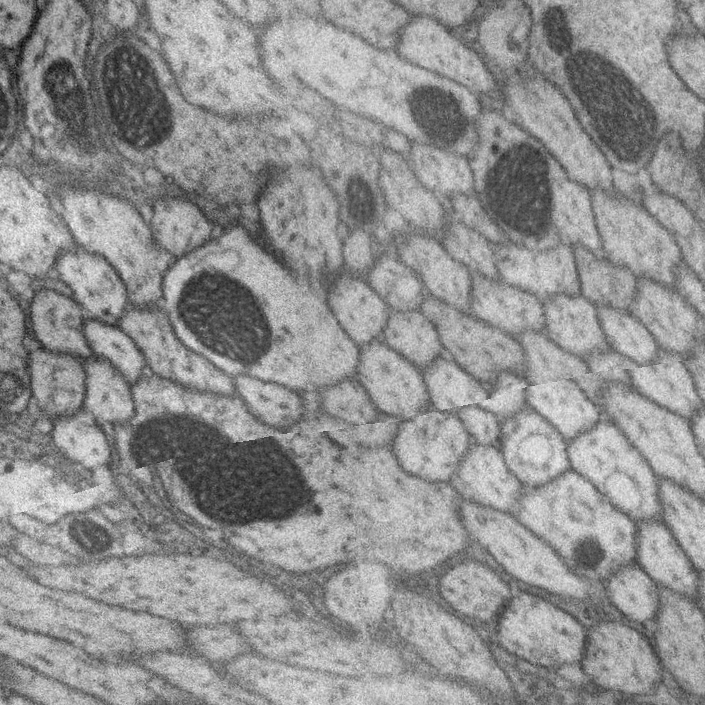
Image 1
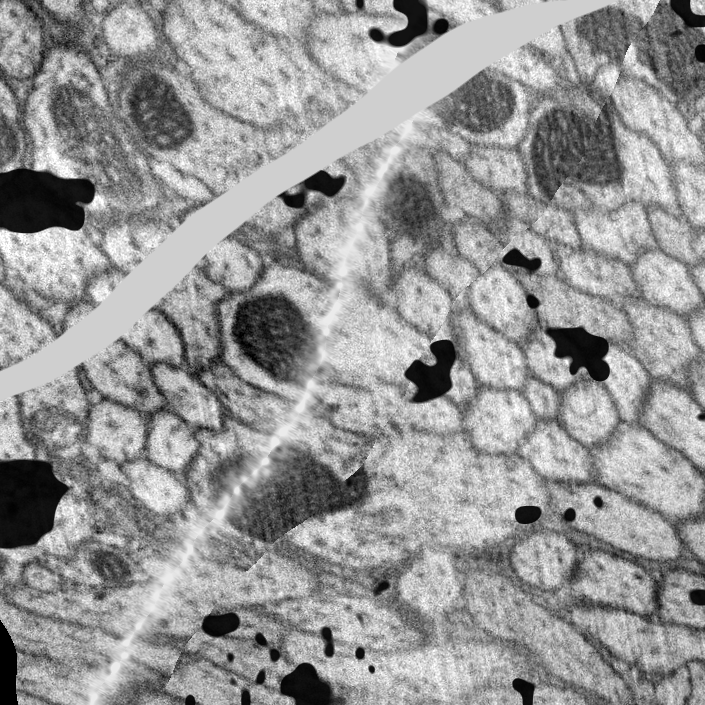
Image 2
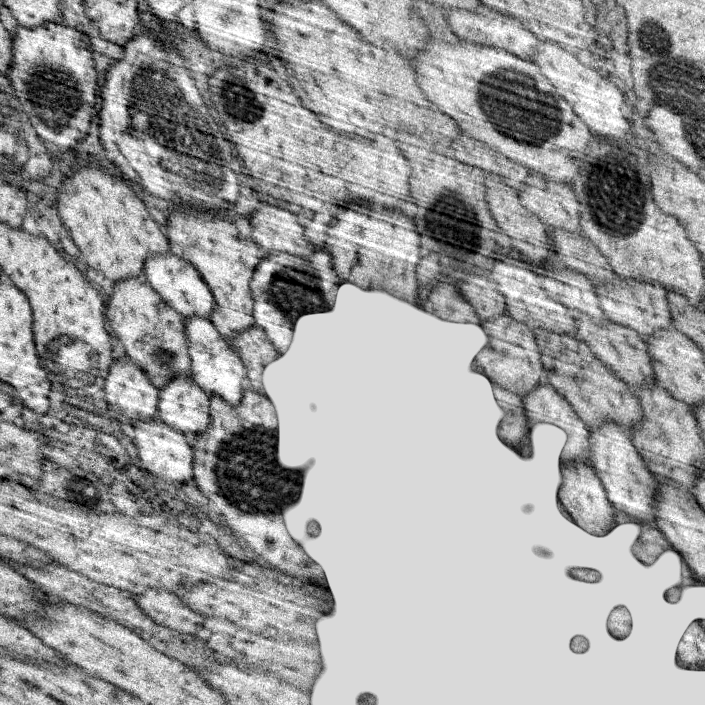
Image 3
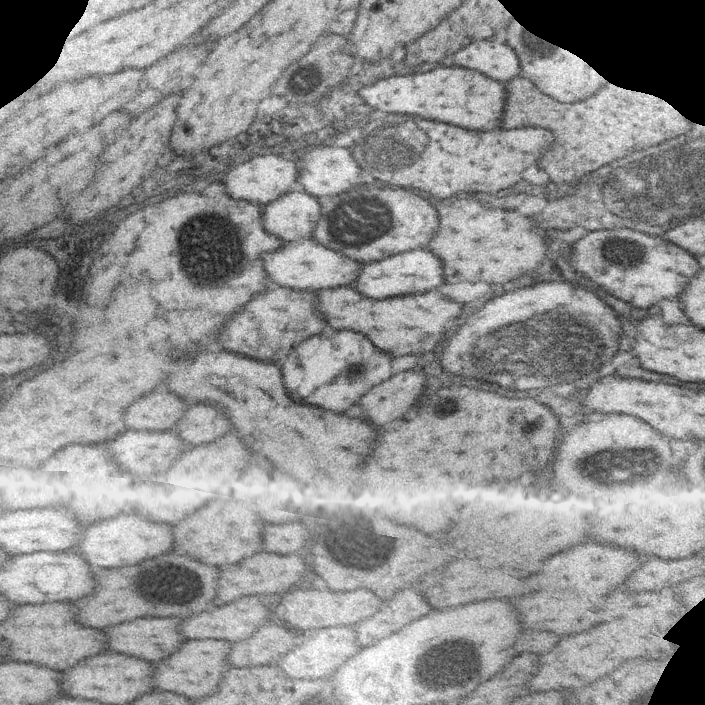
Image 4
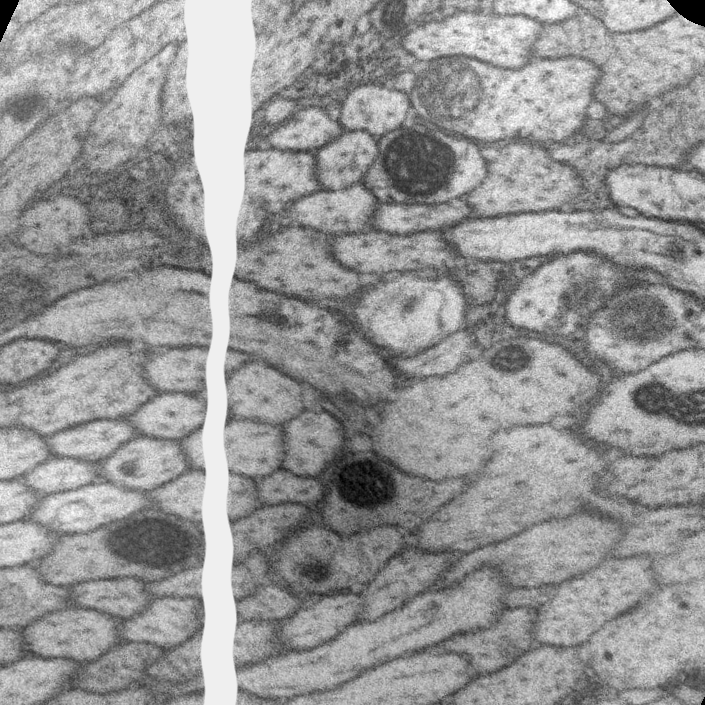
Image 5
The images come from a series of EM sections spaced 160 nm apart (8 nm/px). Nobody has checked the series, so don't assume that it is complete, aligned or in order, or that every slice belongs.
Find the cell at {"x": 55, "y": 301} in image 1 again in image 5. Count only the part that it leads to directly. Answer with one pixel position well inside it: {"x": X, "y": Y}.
{"x": 423, "y": 165}

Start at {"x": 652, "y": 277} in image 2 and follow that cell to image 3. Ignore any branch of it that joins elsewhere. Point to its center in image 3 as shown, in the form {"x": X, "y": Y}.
{"x": 681, "y": 366}

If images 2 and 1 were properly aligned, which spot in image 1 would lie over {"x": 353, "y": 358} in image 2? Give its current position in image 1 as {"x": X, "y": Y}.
{"x": 293, "y": 365}

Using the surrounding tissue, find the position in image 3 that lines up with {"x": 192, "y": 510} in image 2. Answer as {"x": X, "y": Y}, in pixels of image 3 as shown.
{"x": 188, "y": 453}

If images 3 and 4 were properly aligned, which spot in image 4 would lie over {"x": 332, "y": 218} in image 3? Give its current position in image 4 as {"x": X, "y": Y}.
{"x": 402, "y": 446}

